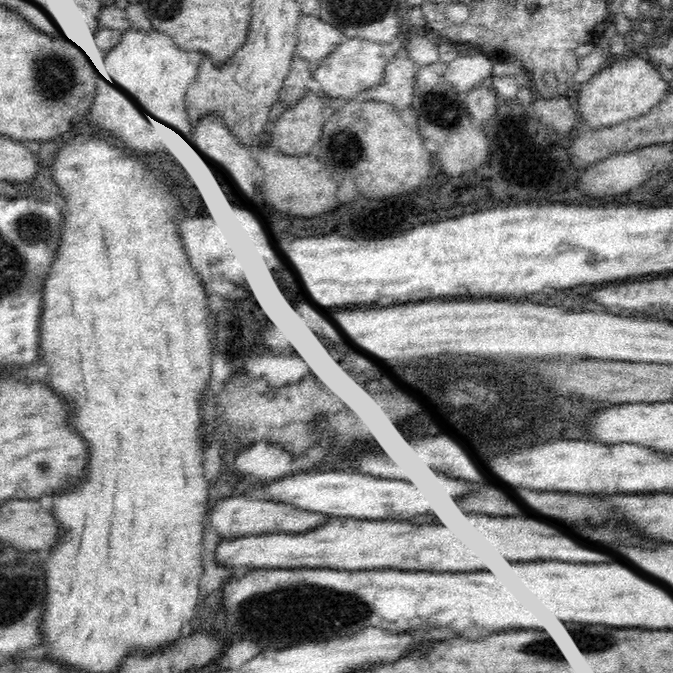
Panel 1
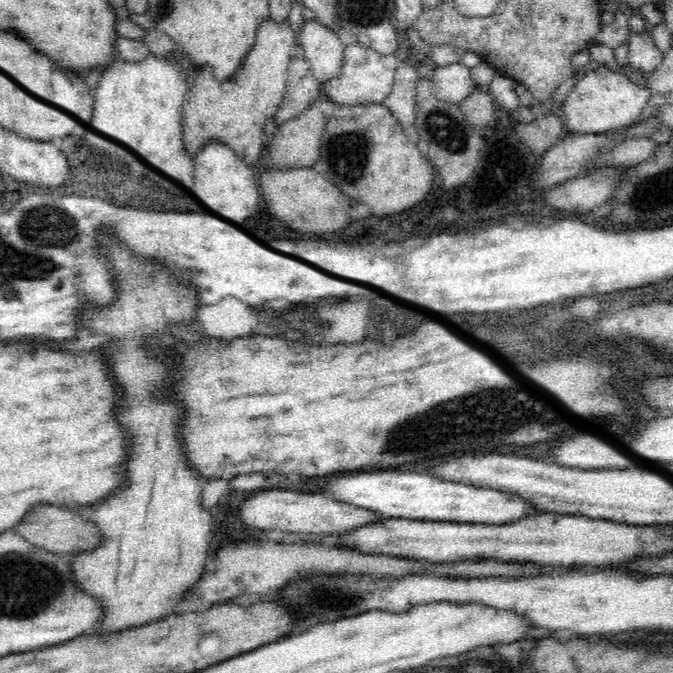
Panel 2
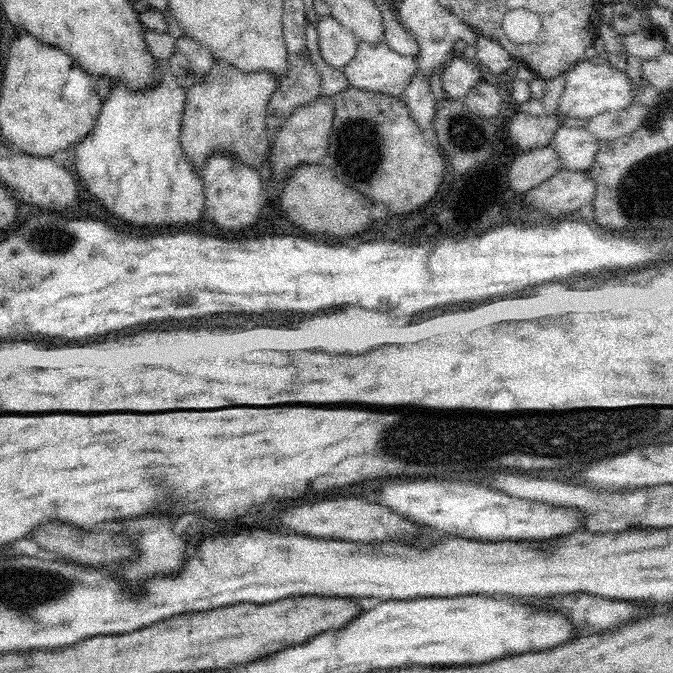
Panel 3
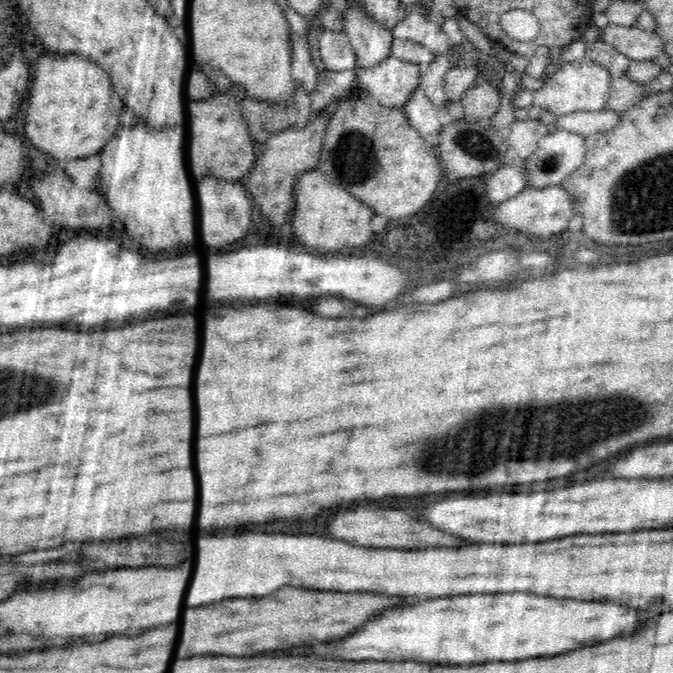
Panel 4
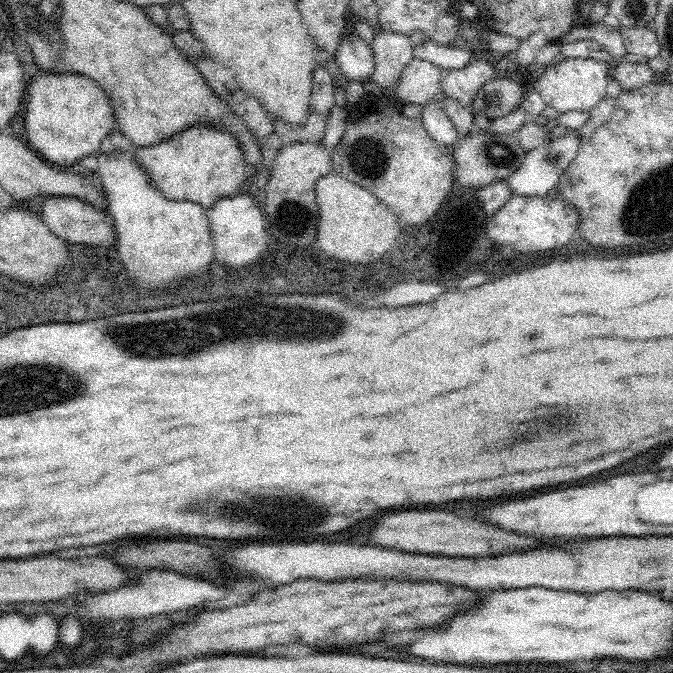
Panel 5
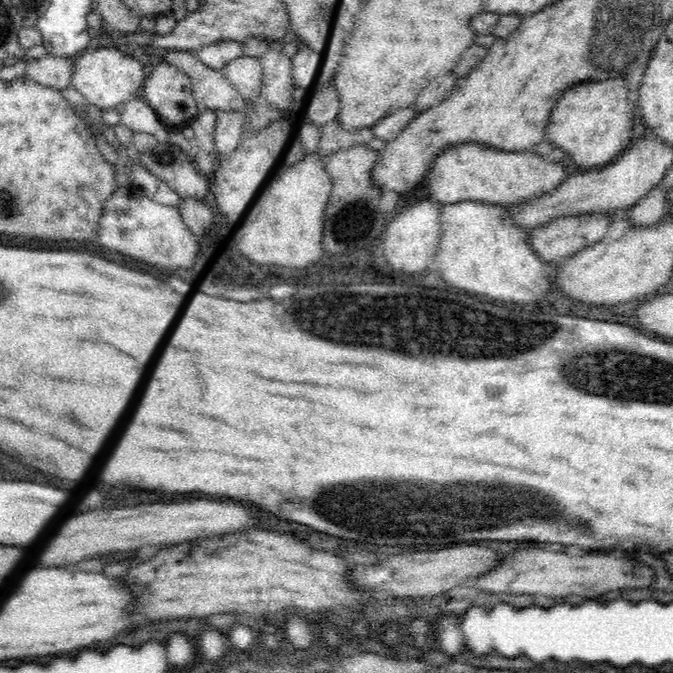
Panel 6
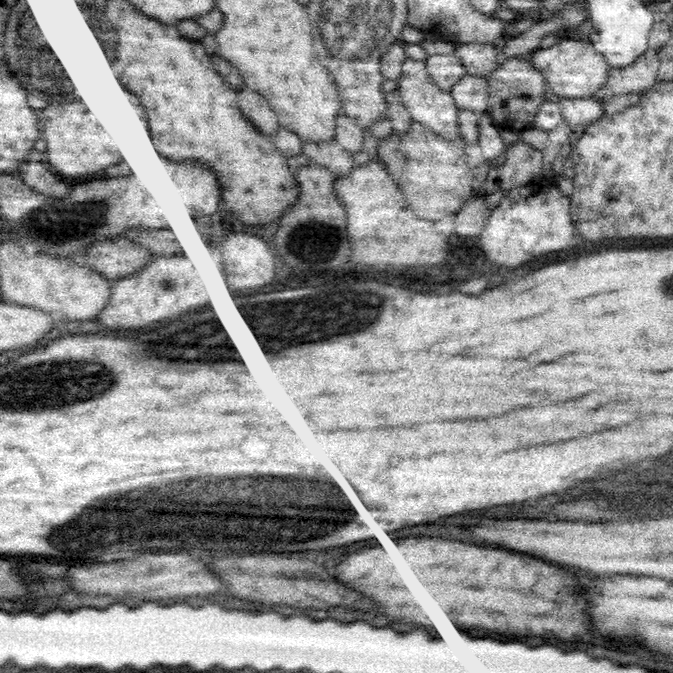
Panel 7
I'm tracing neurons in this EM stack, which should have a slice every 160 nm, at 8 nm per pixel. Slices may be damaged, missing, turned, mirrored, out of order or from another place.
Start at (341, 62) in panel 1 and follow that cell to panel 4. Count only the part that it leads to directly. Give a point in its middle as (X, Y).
(391, 83)

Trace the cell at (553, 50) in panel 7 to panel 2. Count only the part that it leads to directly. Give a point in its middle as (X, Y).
(603, 101)

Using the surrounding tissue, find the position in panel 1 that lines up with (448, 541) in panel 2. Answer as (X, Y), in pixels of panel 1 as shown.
(445, 545)

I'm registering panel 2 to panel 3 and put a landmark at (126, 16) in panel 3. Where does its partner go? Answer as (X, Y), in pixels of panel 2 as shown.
(122, 30)

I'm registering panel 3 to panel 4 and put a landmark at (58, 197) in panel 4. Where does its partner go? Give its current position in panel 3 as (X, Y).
(45, 195)

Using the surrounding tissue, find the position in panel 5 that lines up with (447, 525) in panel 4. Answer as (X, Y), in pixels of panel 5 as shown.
(453, 525)

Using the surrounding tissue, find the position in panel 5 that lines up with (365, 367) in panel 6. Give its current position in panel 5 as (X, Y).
(303, 367)

